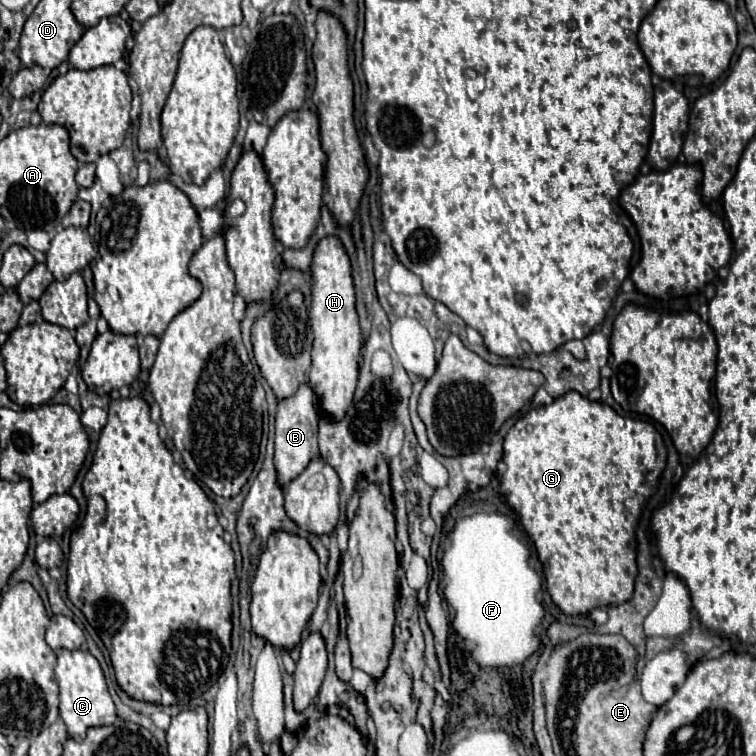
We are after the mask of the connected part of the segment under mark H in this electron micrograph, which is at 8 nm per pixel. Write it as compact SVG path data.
M329 235L323 237L313 253L311 261L311 279L313 279L313 295L311 295L311 329L313 329L313 369L309 373L309 383L313 385L317 397L321 399L321 409L333 417L341 419L347 407L353 401L355 385L357 385L357 359L363 343L363 333L359 325L359 315L355 309L355 283L353 283L353 267L351 259L343 247L343 243Z

